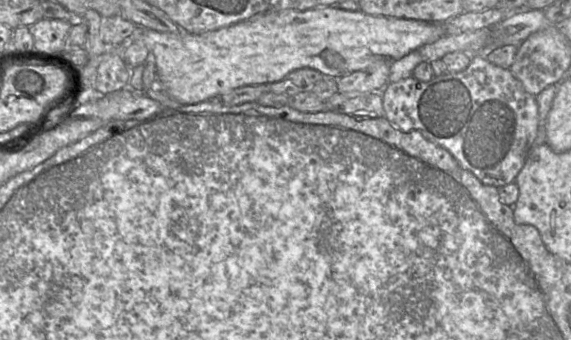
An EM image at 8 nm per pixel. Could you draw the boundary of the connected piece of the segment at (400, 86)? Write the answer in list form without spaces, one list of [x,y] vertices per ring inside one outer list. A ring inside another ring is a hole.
[[[484,55],[471,57],[469,66],[465,70],[457,73],[444,73],[441,76],[434,76],[429,81],[419,81],[411,76],[397,82],[387,83],[381,91],[384,117],[401,131],[417,131],[430,142],[446,149],[458,161],[462,168],[470,171],[483,184],[502,187],[515,182],[529,153],[533,147],[536,147],[534,146],[534,140],[538,131],[538,106],[535,97],[524,90],[521,83],[511,75],[509,69],[491,64],[486,60]]]

